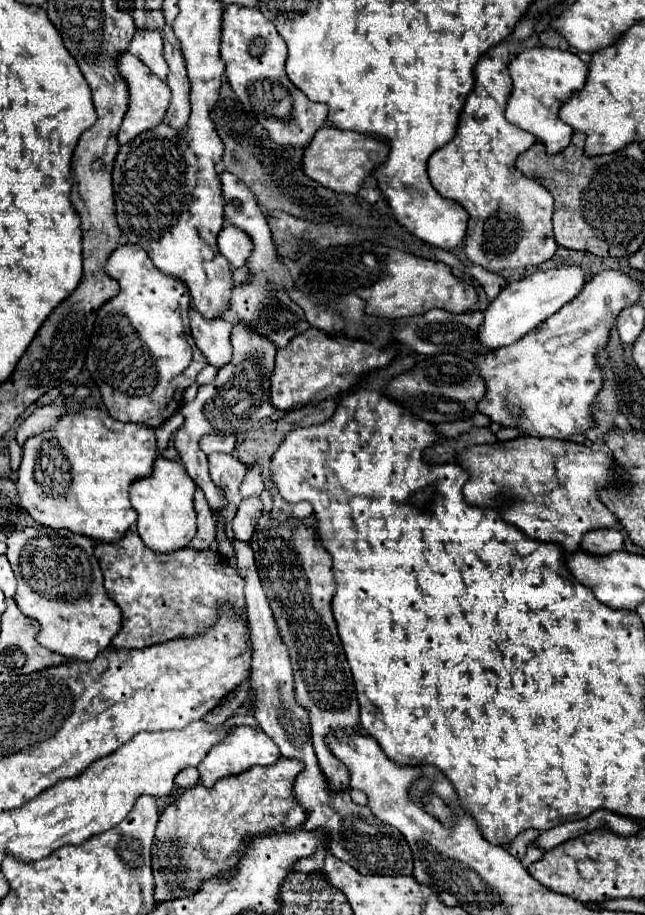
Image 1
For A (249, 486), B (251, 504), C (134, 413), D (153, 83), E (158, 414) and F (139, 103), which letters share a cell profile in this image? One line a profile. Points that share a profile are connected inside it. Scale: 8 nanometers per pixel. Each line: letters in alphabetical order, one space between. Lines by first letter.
A
B
C E
D F

